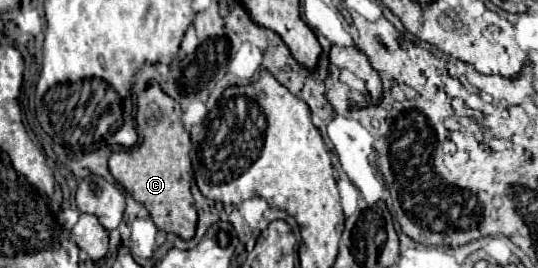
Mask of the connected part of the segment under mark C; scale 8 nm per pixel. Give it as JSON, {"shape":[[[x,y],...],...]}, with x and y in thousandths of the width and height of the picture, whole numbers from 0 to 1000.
{"shape":[[[281,310],[255,362],[255,481],[266,496],[266,534],[236,563],[214,563],[203,586],[203,638],[214,675],[266,757],[288,840],[307,869],[325,869],[336,892],[355,892],[366,847],[366,787],[355,716],[357,604],[351,593],[355,519],[336,459],[336,399],[318,369],[296,310]]]}

